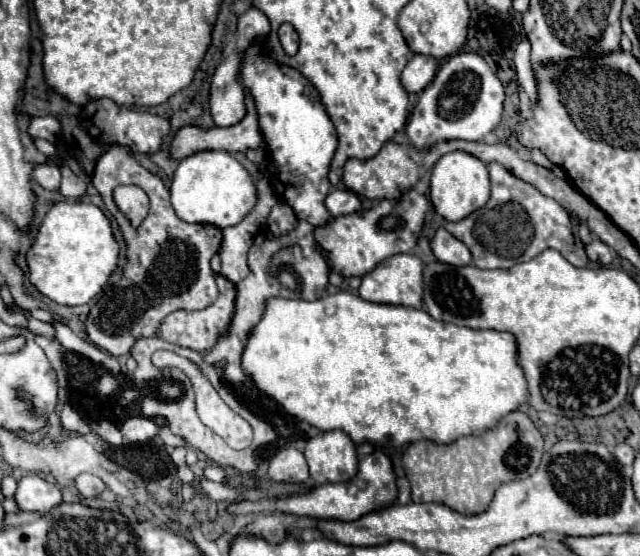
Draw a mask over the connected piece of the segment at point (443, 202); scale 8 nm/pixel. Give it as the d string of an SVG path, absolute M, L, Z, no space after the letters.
M455 150L441 156L431 172L431 202L435 206L435 212L443 216L447 222L459 222L461 218L467 218L473 210L485 206L489 194L491 194L491 184L487 166L479 158L467 152Z

